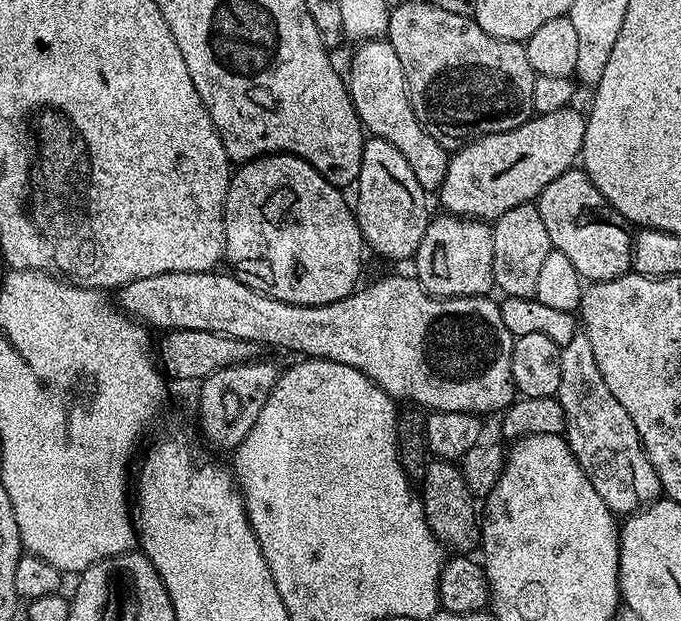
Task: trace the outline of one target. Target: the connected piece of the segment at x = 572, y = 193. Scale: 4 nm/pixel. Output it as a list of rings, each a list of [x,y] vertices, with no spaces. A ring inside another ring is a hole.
[[[573,166],[558,174],[558,178],[554,178],[554,182],[550,182],[550,186],[546,186],[546,190],[542,190],[542,194],[535,201],[536,209],[542,214],[542,222],[546,225],[546,234],[550,234],[553,249],[570,258],[574,270],[578,270],[580,279],[585,282],[613,280],[629,275],[632,266],[634,236],[631,231],[627,232],[629,229],[623,223],[615,219],[584,220],[588,216],[588,200],[600,199],[598,186],[590,182],[583,167]],[[576,220],[584,221],[576,224]]]

